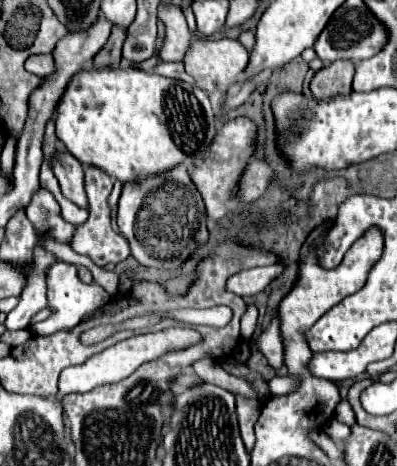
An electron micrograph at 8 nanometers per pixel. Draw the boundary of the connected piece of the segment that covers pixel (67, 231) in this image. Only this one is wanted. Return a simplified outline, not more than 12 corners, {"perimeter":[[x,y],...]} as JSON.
{"perimeter":[[39,188],[27,206],[39,242],[71,242],[75,226],[61,218],[49,190]]}

